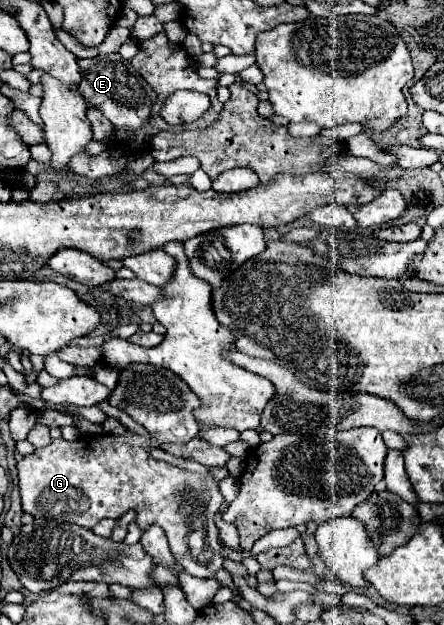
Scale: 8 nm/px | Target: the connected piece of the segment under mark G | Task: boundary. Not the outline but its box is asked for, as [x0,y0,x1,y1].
[18,431,224,575]

